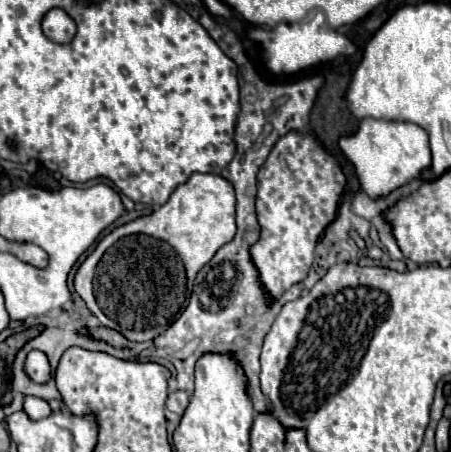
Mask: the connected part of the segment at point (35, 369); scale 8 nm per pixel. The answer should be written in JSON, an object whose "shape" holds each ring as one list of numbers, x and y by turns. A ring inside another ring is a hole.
{"shape":[[31,350,25,360,25,372,33,382,47,384,51,380,51,366,49,366,47,354,39,350]]}

